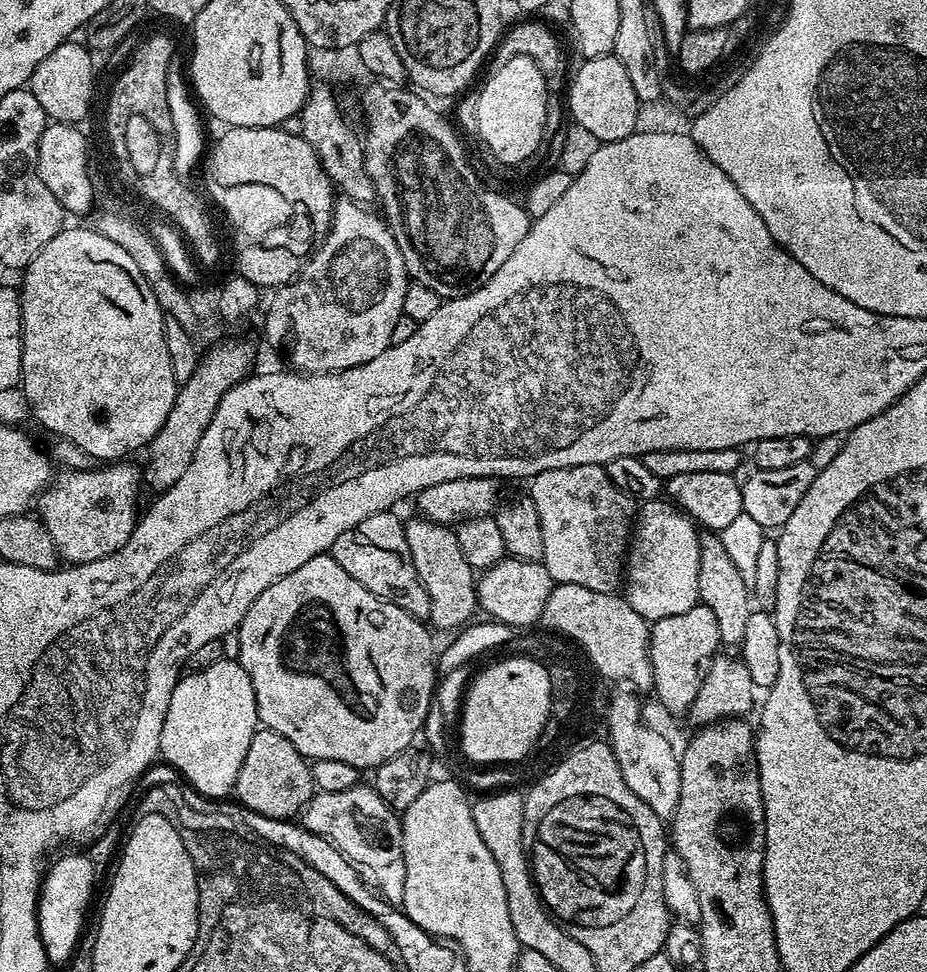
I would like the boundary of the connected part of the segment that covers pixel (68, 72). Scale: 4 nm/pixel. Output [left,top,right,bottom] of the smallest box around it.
[30,42,96,125]

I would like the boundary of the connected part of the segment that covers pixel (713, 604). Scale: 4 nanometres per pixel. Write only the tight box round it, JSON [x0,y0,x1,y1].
[698,530,754,646]

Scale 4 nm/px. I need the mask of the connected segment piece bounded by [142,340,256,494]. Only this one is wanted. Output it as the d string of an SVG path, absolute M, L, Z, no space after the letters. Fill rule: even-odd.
M224 340L199 357L194 374L177 387L176 401L170 414L166 414L166 422L162 422L162 430L146 449L148 465L143 465L142 480L147 491L149 488L152 494L165 492L182 478L194 458L194 450L198 450L198 441L206 434L206 426L210 426L210 418L214 418L214 410L218 410L218 402L253 371L255 360L256 348L248 340Z

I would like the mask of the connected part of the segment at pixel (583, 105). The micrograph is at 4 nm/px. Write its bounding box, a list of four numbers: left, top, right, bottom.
[566,54,641,144]

